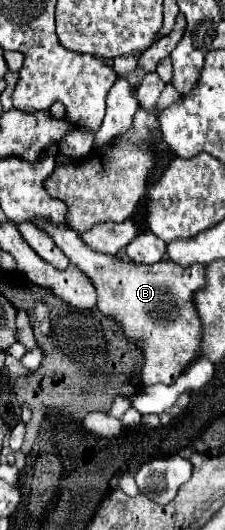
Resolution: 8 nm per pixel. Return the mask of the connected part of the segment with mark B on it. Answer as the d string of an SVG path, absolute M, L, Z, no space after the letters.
M36 219L34 223L40 229L48 231L54 243L66 253L70 263L92 279L98 293L96 307L104 315L114 317L124 327L128 339L134 339L136 345L144 349L142 385L172 385L196 359L196 351L200 349L202 329L196 309L192 305L192 291L204 287L204 267L192 265L184 269L170 261L160 261L156 265L136 265L130 259L118 259L92 251L70 227L54 227L50 223L44 223L42 219Z

